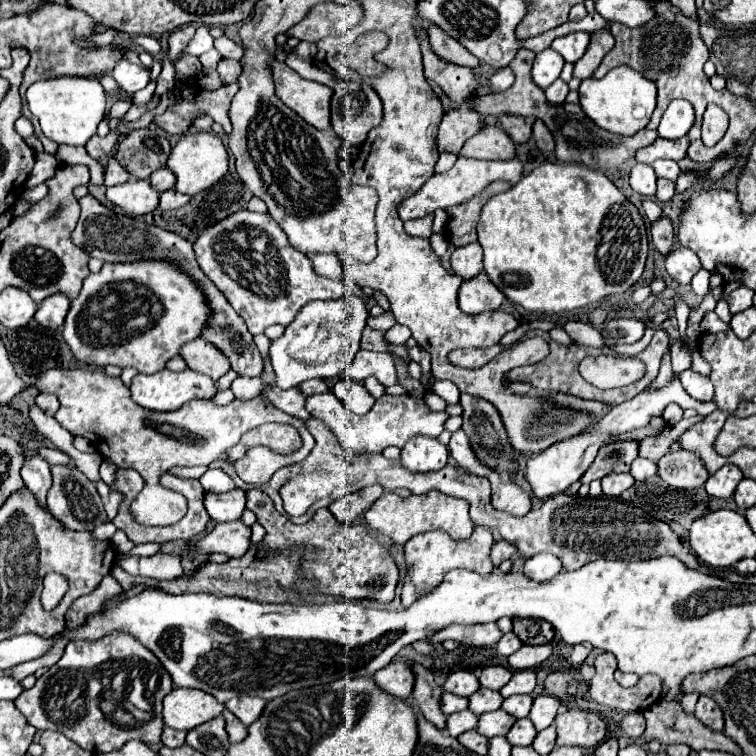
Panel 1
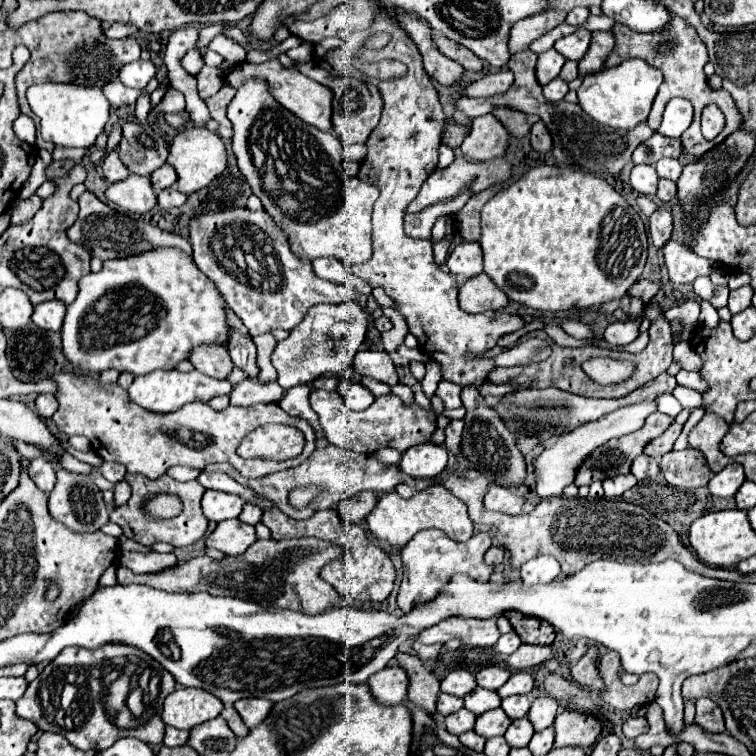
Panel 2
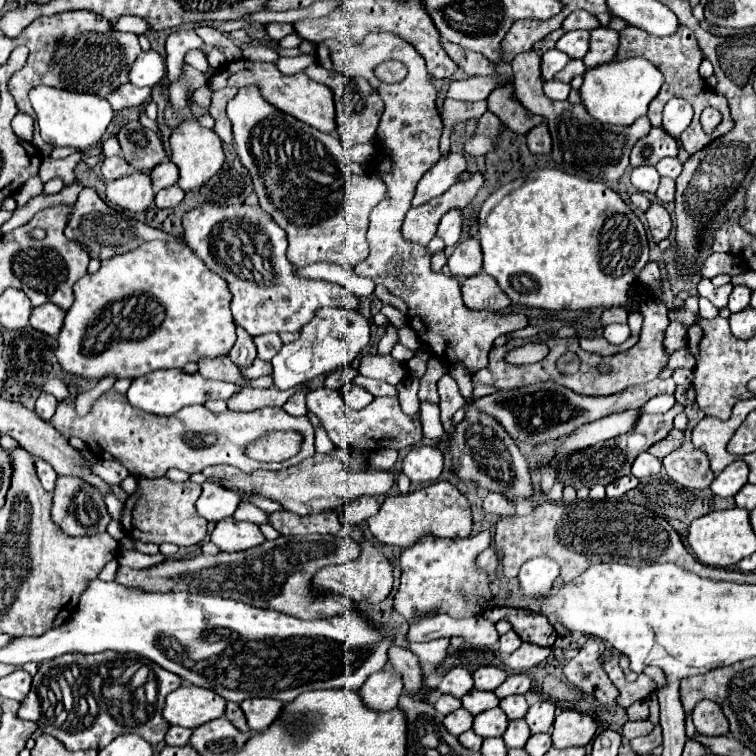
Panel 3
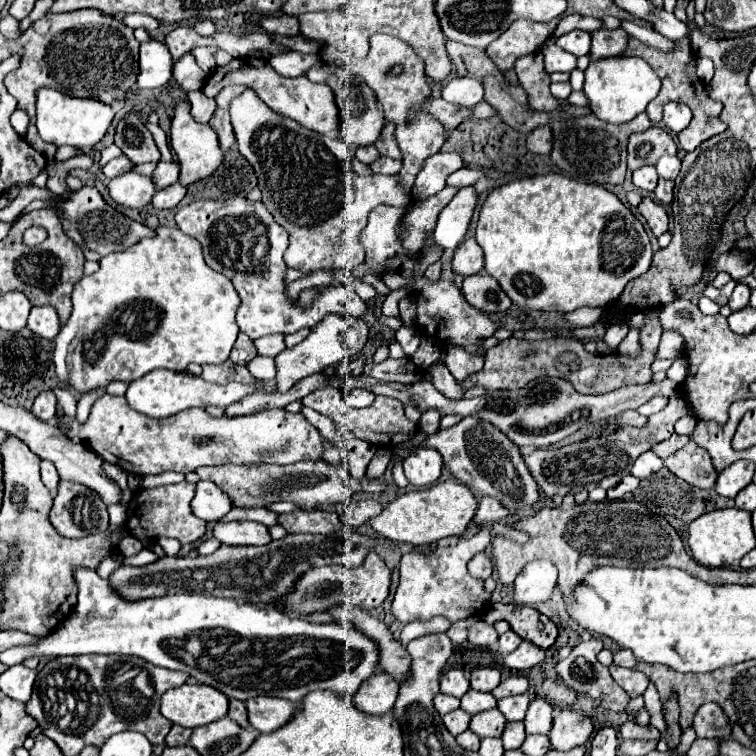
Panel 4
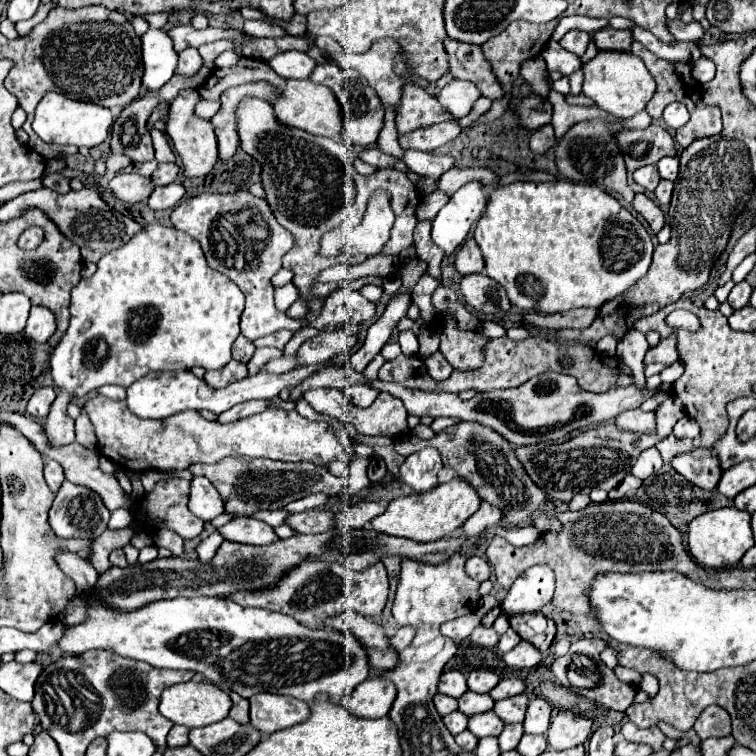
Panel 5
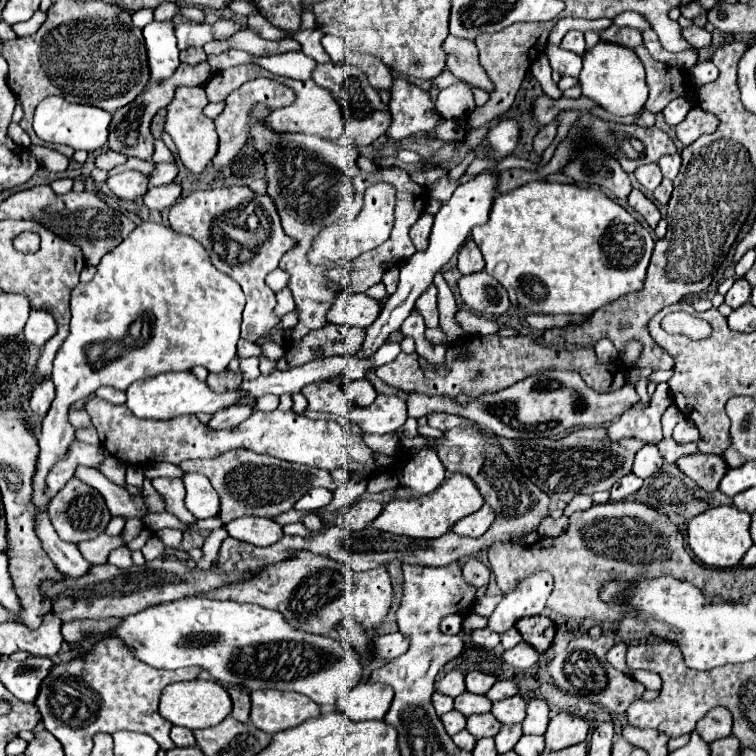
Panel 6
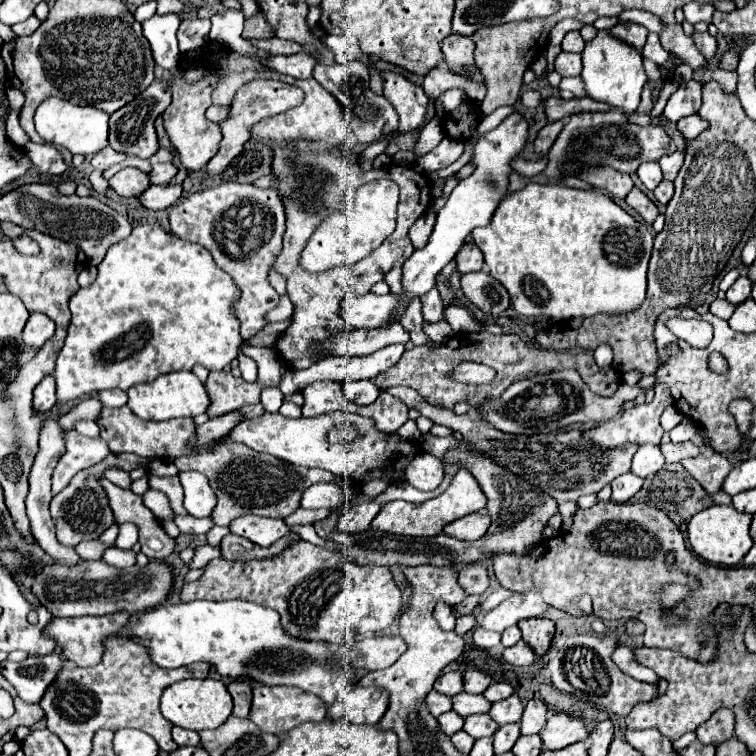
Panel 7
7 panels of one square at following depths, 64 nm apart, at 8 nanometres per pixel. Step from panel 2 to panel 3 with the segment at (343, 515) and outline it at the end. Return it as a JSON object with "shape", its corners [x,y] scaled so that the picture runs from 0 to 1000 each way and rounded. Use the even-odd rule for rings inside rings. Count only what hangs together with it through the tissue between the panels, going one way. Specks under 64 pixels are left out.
{"shape":[[[476,656],[460,667],[452,669],[452,690],[458,696],[476,696],[489,683],[497,683],[503,675],[503,667],[492,656]]]}

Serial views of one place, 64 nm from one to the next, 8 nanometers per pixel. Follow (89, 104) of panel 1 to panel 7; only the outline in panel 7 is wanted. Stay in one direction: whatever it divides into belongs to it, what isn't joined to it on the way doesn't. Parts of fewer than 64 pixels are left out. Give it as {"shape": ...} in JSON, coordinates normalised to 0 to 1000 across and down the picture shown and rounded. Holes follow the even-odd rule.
{"shape":[[[61,130],[45,153],[48,175],[58,188],[66,188],[71,193],[85,193],[95,204],[127,204],[135,196],[143,193],[143,151],[132,148],[130,143],[116,140],[98,140],[82,130]]]}

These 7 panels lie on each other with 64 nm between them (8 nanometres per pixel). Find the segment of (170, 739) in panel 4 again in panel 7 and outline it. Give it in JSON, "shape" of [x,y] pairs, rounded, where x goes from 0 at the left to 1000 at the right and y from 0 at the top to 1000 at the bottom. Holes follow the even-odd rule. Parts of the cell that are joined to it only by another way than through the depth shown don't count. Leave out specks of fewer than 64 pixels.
{"shape":[[[238,960],[228,963],[228,976],[235,987],[262,987],[265,984],[265,971],[257,966],[246,966]]]}

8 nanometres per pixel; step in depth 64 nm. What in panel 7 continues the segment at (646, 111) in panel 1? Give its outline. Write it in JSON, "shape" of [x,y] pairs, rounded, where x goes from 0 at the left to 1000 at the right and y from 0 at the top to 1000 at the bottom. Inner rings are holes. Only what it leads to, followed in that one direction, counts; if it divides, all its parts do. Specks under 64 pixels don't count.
{"shape":[[[791,40],[791,45],[780,56],[775,56],[770,82],[770,106],[775,111],[772,116],[780,130],[802,135],[810,143],[823,143],[825,148],[839,148],[844,143],[849,114],[857,106],[847,66],[833,63],[833,58],[825,58],[820,50],[804,45],[804,40]]]}

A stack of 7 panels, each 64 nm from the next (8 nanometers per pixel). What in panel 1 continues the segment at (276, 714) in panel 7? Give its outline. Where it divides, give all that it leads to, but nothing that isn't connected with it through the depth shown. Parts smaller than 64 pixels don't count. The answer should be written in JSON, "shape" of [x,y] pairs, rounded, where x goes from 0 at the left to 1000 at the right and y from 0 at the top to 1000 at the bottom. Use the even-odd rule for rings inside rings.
{"shape":[[[323,921],[323,923],[307,923],[299,934],[320,952],[323,960],[331,960],[333,955],[339,955],[347,947],[347,942],[352,937],[352,926]]]}

